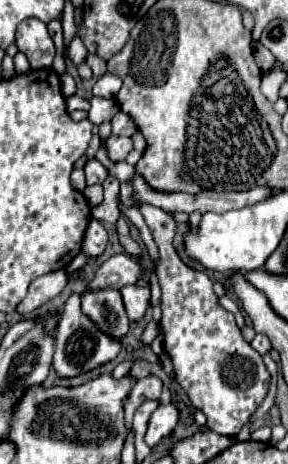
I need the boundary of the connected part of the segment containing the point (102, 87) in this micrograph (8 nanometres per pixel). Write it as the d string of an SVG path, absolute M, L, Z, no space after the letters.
M102 75L92 88L93 96L113 99L122 87L122 80L116 75Z

